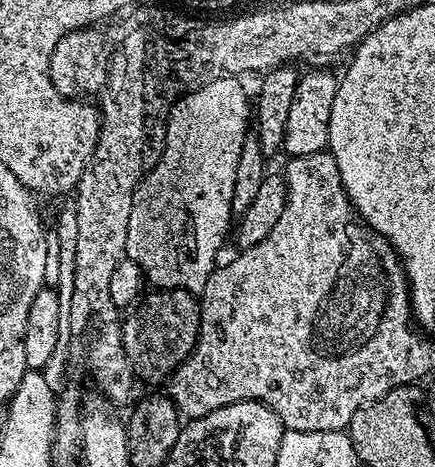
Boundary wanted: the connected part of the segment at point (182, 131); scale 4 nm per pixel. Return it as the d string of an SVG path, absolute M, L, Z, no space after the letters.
M237 77L215 79L186 92L172 106L165 126L165 148L161 159L141 182L139 192L133 199L127 257L145 272L148 284L158 290L200 294L218 264L217 252L225 236L228 233L230 236L231 222L235 217L233 192L239 176L237 168L241 165L245 128L251 125L251 101L245 98L245 89L239 82Z

